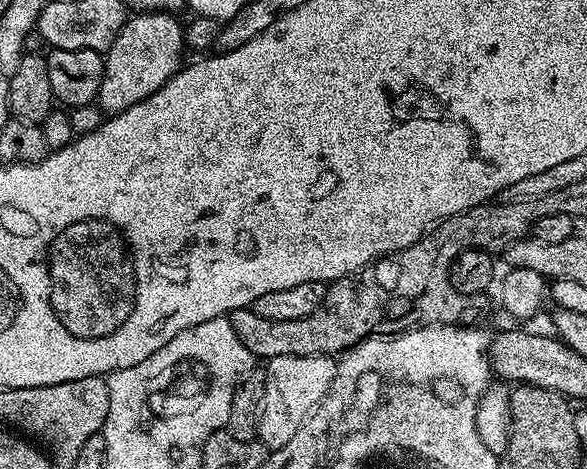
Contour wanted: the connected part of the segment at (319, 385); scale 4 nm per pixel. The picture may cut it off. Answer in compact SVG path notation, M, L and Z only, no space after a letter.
M281 355L265 365L265 395L257 414L257 439L269 451L285 447L297 429L327 397L335 375L336 358L331 355Z

